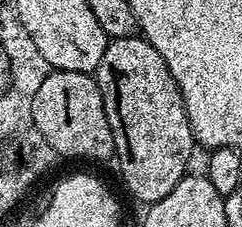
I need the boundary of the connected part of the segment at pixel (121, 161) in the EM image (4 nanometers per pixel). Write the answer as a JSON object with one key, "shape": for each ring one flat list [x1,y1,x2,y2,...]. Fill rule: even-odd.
{"shape":[[132,35,126,39,114,39,103,53,103,61,99,61,95,78,103,97,107,121,111,125,115,164,121,170,126,189,142,205,167,197,167,193,171,193,171,189,175,189,175,185,179,185,181,178,190,170,189,162,195,150,187,109,183,105,181,90,175,85,175,77,171,77,171,69,167,69,167,61,163,61,163,57,159,57,159,53,143,37]]}

